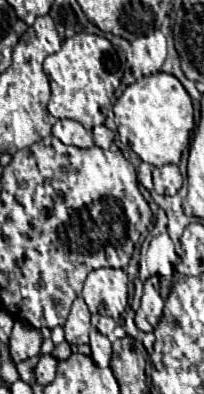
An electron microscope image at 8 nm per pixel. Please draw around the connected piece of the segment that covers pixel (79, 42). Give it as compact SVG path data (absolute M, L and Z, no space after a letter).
M76 33L62 42L62 49L58 53L46 57L44 71L52 87L48 111L56 119L74 119L88 131L104 124L106 117L100 107L112 106L115 90L122 79L122 57L118 47L114 47L106 37Z

